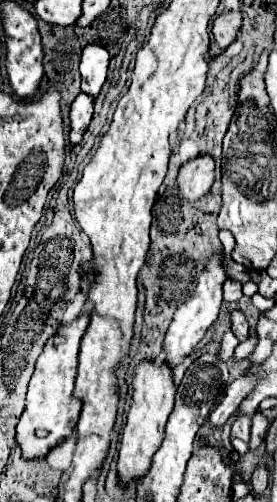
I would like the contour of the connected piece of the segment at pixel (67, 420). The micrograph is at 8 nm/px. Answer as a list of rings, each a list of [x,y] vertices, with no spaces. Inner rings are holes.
[[[82,312],[76,320],[62,324],[58,328],[58,332],[44,344],[44,350],[36,360],[36,368],[30,378],[30,386],[26,394],[26,410],[20,416],[20,422],[16,426],[16,432],[18,432],[16,442],[22,448],[22,456],[28,460],[44,458],[52,446],[70,438],[72,430],[78,424],[82,402],[72,396],[72,390],[74,390],[74,380],[76,380],[78,348],[80,348],[80,340],[86,328],[88,328],[88,312]],[[40,428],[48,430],[48,434],[38,436]]]

